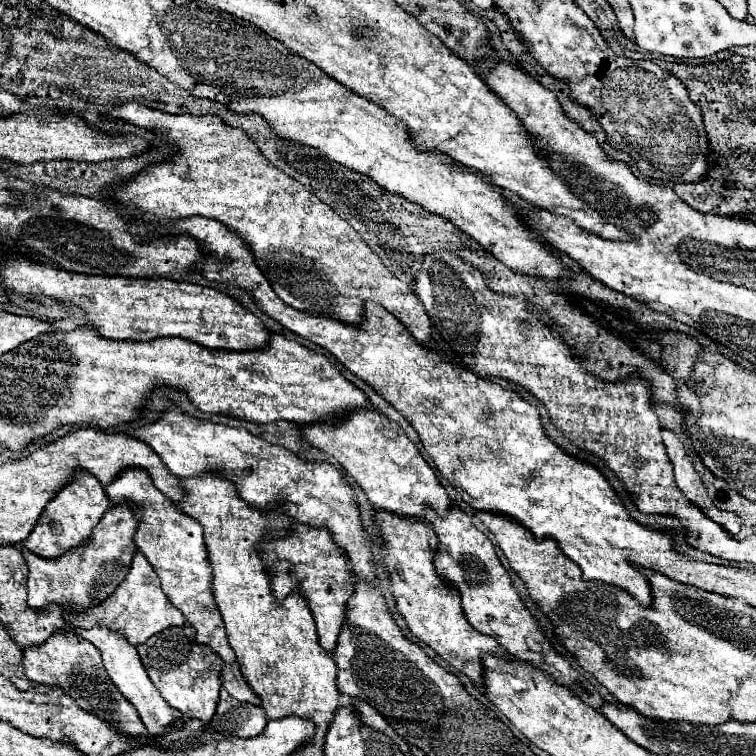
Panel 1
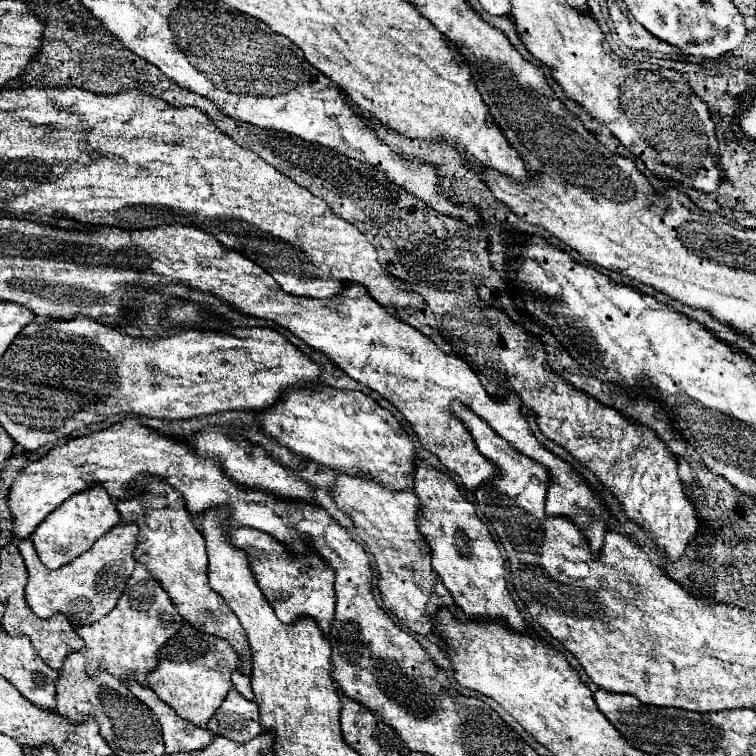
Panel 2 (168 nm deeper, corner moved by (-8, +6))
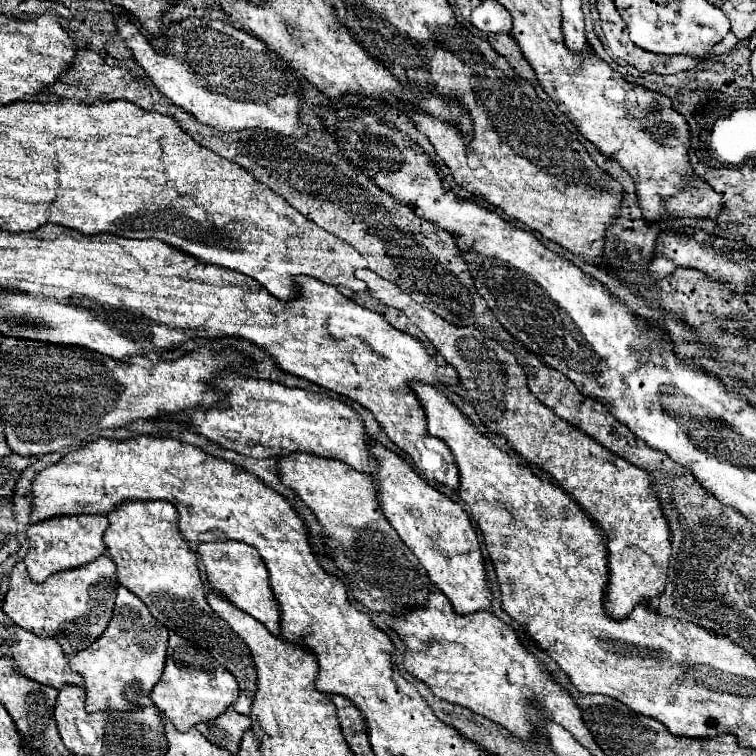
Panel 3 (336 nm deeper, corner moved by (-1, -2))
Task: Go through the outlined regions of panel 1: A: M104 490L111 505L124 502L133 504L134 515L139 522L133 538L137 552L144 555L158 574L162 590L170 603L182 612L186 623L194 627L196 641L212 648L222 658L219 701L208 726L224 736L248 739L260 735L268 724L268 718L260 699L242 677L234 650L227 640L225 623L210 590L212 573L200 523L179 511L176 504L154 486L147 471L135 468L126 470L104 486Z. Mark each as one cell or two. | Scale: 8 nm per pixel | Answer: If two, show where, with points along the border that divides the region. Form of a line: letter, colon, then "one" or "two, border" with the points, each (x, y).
A: two, border (221, 688), (237, 700), (259, 705)

